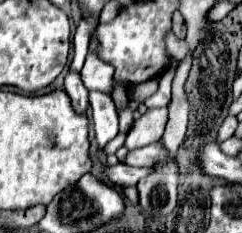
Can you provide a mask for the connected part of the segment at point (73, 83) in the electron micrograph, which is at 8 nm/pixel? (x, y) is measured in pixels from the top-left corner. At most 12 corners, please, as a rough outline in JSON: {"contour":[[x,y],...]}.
{"contour":[[68,72],[64,90],[76,114],[88,112],[88,90],[78,72]]}

